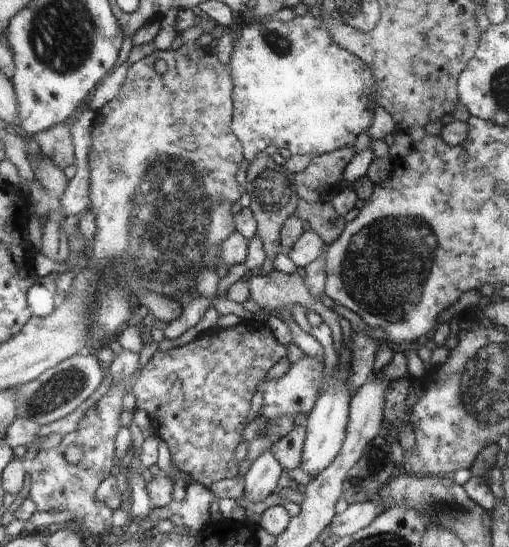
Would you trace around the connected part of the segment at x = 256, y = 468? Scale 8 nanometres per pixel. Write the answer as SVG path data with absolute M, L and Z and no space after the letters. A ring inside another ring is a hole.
M271 448L262 453L250 466L244 468L244 496L251 502L262 502L276 491L284 470L273 457Z

